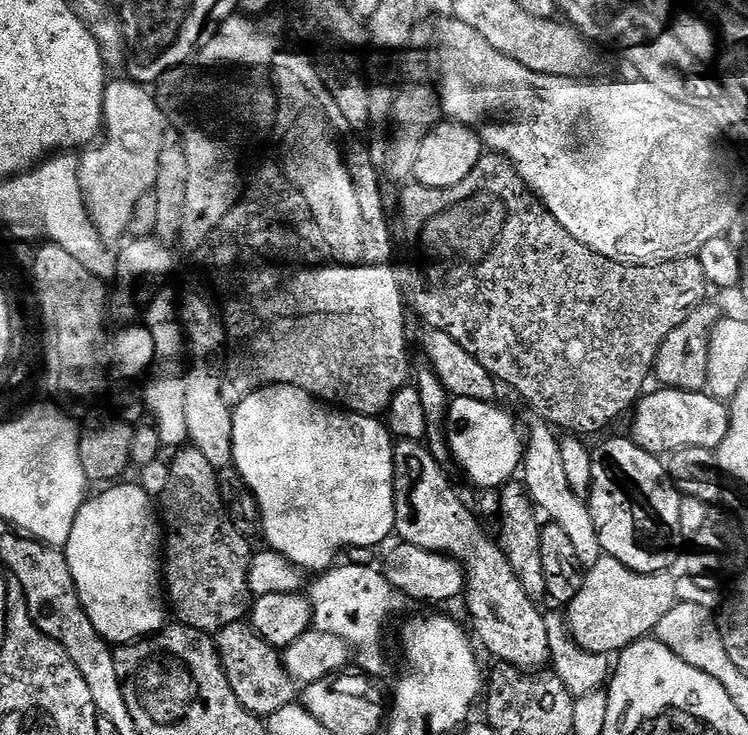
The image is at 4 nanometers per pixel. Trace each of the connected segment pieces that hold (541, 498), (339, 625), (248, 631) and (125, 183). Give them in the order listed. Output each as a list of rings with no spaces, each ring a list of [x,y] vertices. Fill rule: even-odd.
[[[536,416],[532,420],[529,428],[526,428],[522,482],[533,505],[543,515],[545,513],[551,523],[561,526],[562,530],[569,535],[580,564],[586,568],[592,567],[597,564],[597,560],[603,555],[603,552],[601,543],[598,541],[597,527],[594,526],[591,509],[585,501],[578,499],[570,489],[566,469],[563,468],[559,437],[555,436],[545,419]]]
[[[342,562],[333,565],[315,580],[306,592],[311,602],[313,629],[346,641],[352,651],[353,663],[357,664],[357,669],[363,675],[375,680],[393,679],[396,668],[388,656],[383,635],[390,618],[406,606],[409,607],[408,598],[393,587],[379,567],[366,564]]]
[[[241,622],[226,626],[215,633],[216,649],[226,672],[226,678],[242,706],[261,718],[267,718],[282,707],[297,703],[298,685],[284,669],[284,661],[277,649],[271,648],[252,628],[251,623]]]
[[[127,78],[109,79],[104,88],[102,139],[79,157],[78,182],[81,186],[82,198],[88,206],[89,218],[92,219],[98,234],[105,242],[125,239],[128,236],[130,217],[134,215],[134,205],[138,202],[138,198],[142,198],[142,194],[151,192],[154,182],[158,178],[158,157],[162,154],[162,138],[166,131],[166,125],[164,125],[166,113],[159,99],[153,93],[151,96],[148,92],[151,91],[145,85],[135,84]]]

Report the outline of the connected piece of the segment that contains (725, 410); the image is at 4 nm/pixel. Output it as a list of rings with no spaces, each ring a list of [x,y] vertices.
[[[663,386],[655,390],[657,392],[641,395],[631,413],[630,436],[638,446],[642,446],[642,450],[664,458],[683,448],[715,450],[722,446],[722,440],[730,430],[730,408],[725,401],[715,400],[707,391],[691,392]]]

